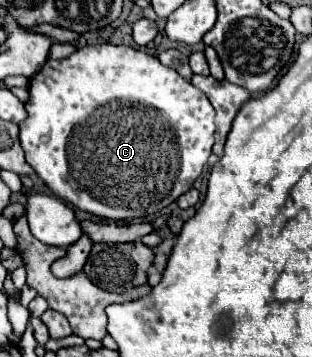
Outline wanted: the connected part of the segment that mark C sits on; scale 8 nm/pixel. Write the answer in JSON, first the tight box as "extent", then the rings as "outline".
{"extent":[19,43,215,221],"outline":[[[103,43],[97,47],[83,47],[77,49],[71,57],[63,59],[63,61],[53,61],[49,59],[45,63],[45,67],[31,79],[29,85],[29,93],[31,99],[25,105],[27,109],[27,119],[19,123],[19,137],[21,137],[21,145],[27,157],[27,163],[35,169],[35,173],[47,183],[47,187],[61,199],[69,201],[71,205],[93,213],[101,219],[111,219],[111,221],[125,221],[125,219],[137,219],[137,217],[147,217],[159,209],[165,209],[167,205],[171,205],[173,201],[179,199],[179,195],[183,195],[185,191],[191,189],[193,181],[201,175],[209,155],[211,155],[211,147],[213,147],[215,133],[215,110],[213,105],[209,103],[209,99],[205,97],[205,93],[201,93],[199,89],[195,89],[189,81],[185,81],[175,69],[169,69],[165,65],[159,63],[157,57],[151,57],[143,51],[137,51],[133,47],[123,47],[123,45],[113,45],[113,43]]]}

